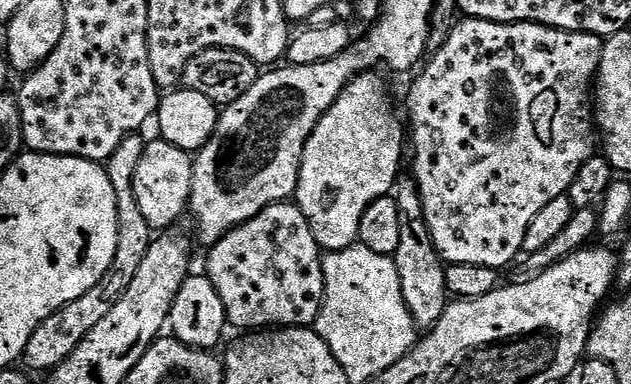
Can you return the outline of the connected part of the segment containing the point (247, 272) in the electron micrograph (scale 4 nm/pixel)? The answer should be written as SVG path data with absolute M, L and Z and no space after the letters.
M290 200L275 202L265 207L257 215L244 220L243 225L229 230L223 238L215 245L210 246L207 257L207 269L205 276L211 280L221 303L225 307L225 315L232 326L239 329L251 329L247 331L267 331L272 327L311 327L314 326L315 319L319 315L319 307L323 304L323 257L321 256L321 246L315 241L314 233L306 221L305 215L297 204Z

